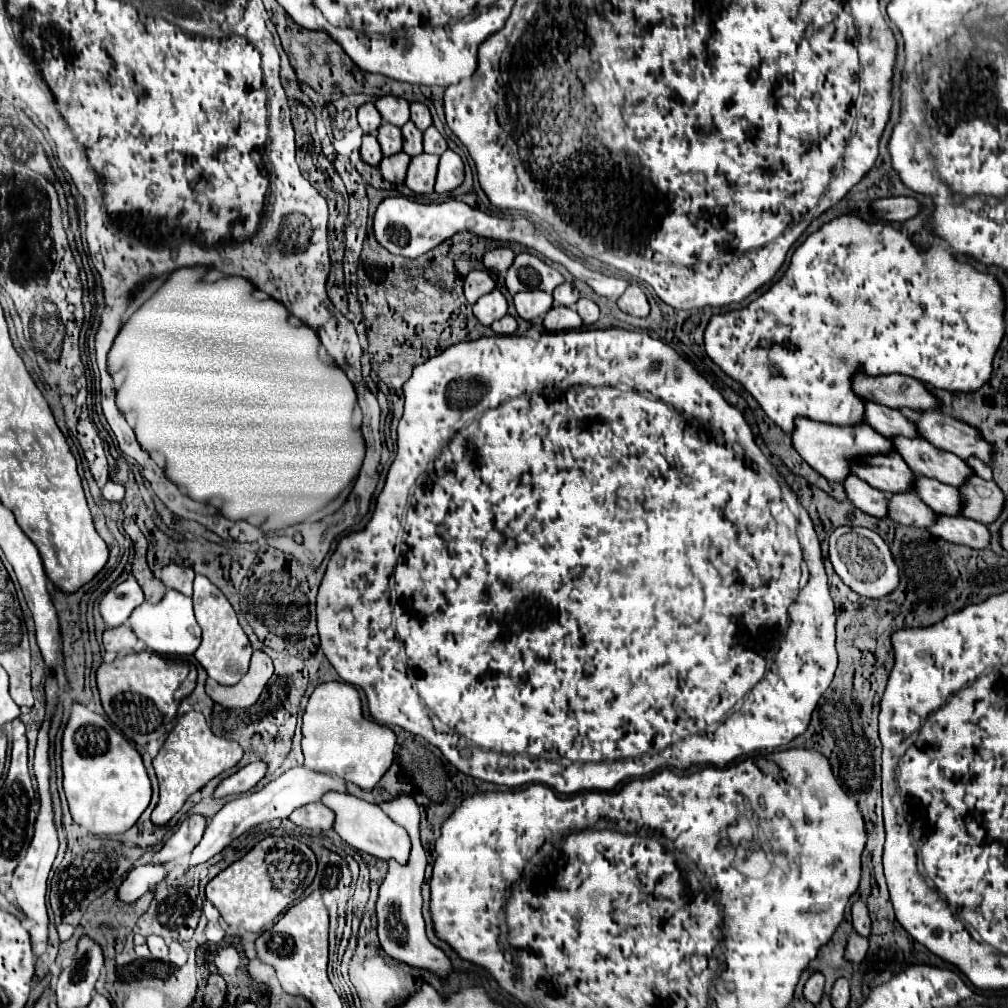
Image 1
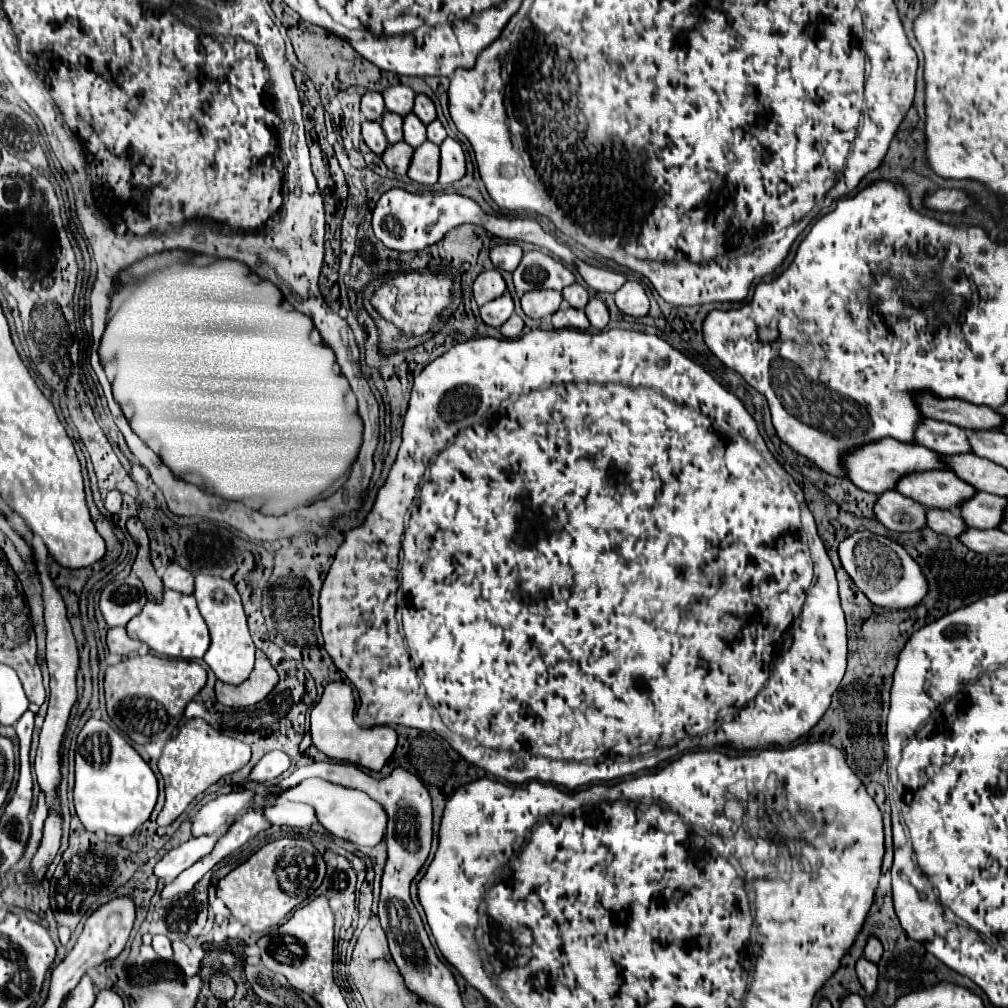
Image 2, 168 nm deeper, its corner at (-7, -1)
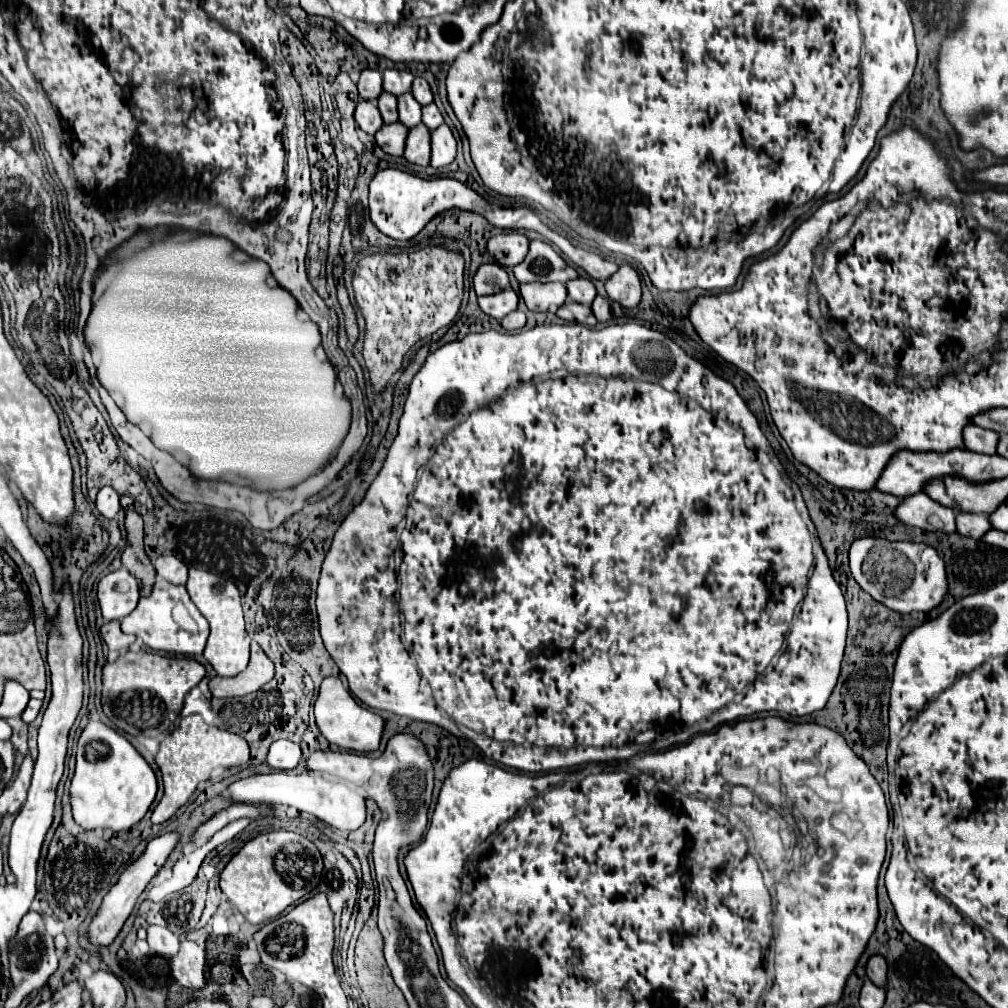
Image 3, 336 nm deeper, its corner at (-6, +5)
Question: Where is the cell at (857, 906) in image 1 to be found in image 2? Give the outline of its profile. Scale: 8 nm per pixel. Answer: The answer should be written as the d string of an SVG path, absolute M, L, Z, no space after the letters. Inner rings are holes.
M870 936L868 942L866 942L866 948L864 948L864 956L872 962L878 962L880 956L882 956L882 944L876 936Z

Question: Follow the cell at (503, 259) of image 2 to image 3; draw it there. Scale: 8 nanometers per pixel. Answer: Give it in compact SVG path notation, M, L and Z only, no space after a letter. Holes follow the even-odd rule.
M519 232L499 234L487 242L487 250L497 264L511 268L525 260L525 256L529 252L529 238Z

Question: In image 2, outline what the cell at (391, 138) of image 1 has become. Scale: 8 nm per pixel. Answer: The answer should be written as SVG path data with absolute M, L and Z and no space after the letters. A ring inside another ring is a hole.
M386 112L382 118L382 130L390 144L402 142L402 116L394 116L394 114Z

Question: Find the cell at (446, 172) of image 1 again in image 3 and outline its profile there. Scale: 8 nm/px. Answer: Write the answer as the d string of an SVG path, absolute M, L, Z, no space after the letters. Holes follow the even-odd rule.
M441 124L431 132L431 166L441 168L455 160L457 140L451 134L451 128L447 124Z

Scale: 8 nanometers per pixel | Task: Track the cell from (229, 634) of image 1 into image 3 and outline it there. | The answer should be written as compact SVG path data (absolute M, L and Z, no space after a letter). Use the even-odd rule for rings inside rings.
M197 568L189 570L189 580L187 580L187 592L193 600L193 604L199 608L199 612L207 618L211 626L211 634L205 646L205 660L215 668L219 676L235 676L247 668L249 662L249 644L251 638L245 632L245 622L243 622L243 610L241 610L241 598L239 590L235 588L233 582L221 582L221 576L203 572Z

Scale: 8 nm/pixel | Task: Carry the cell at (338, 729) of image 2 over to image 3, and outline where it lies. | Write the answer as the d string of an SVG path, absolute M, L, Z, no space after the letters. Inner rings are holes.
M339 678L323 680L317 700L315 700L315 718L317 718L317 726L321 734L339 748L359 750L359 752L369 752L369 750L379 748L379 740L383 734L383 718L375 714L373 710L361 706Z

